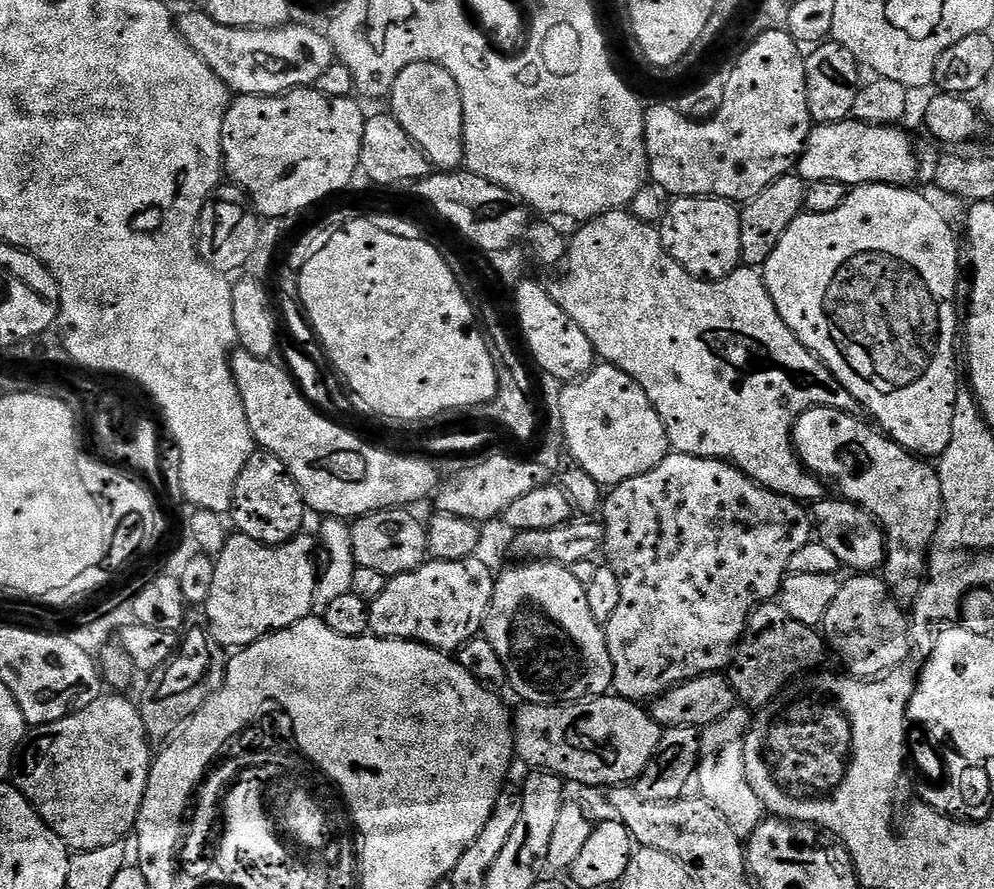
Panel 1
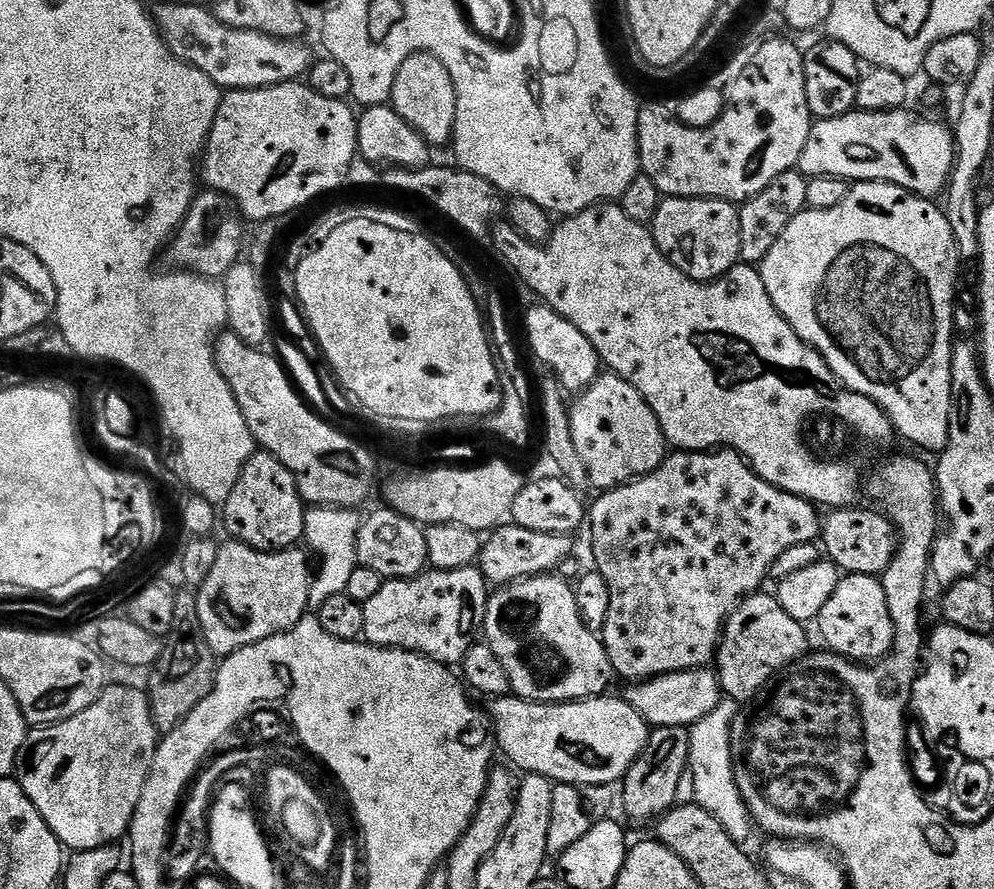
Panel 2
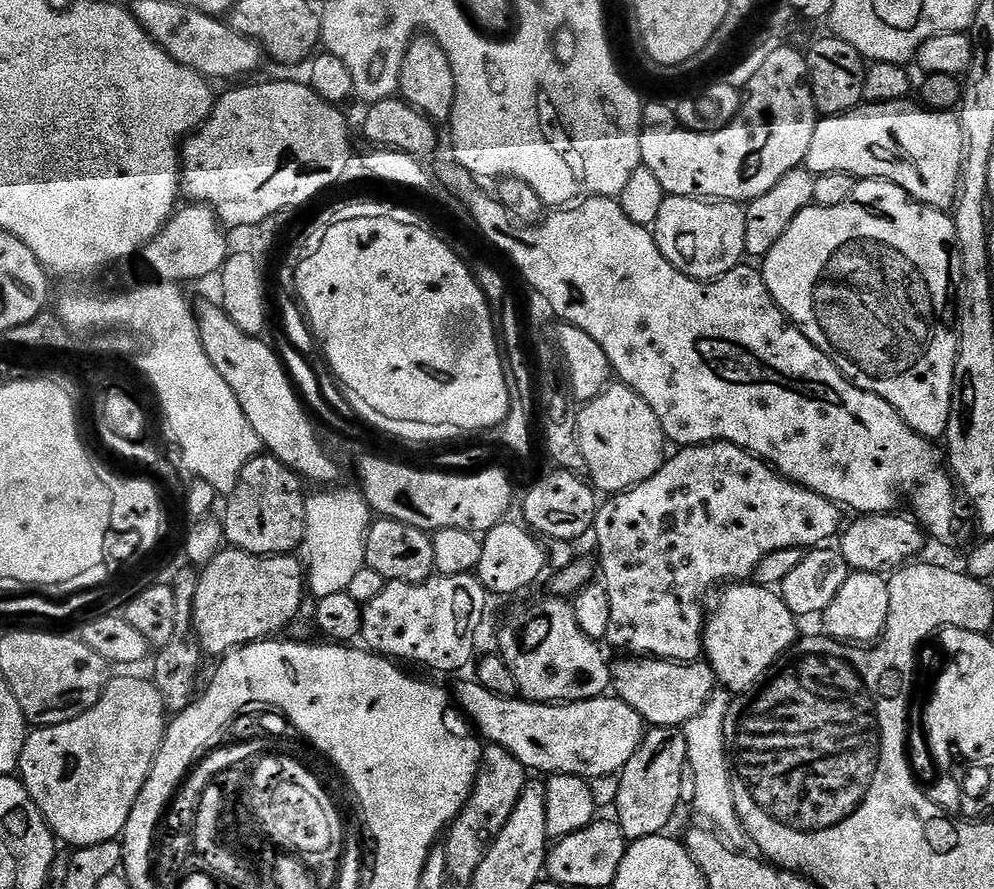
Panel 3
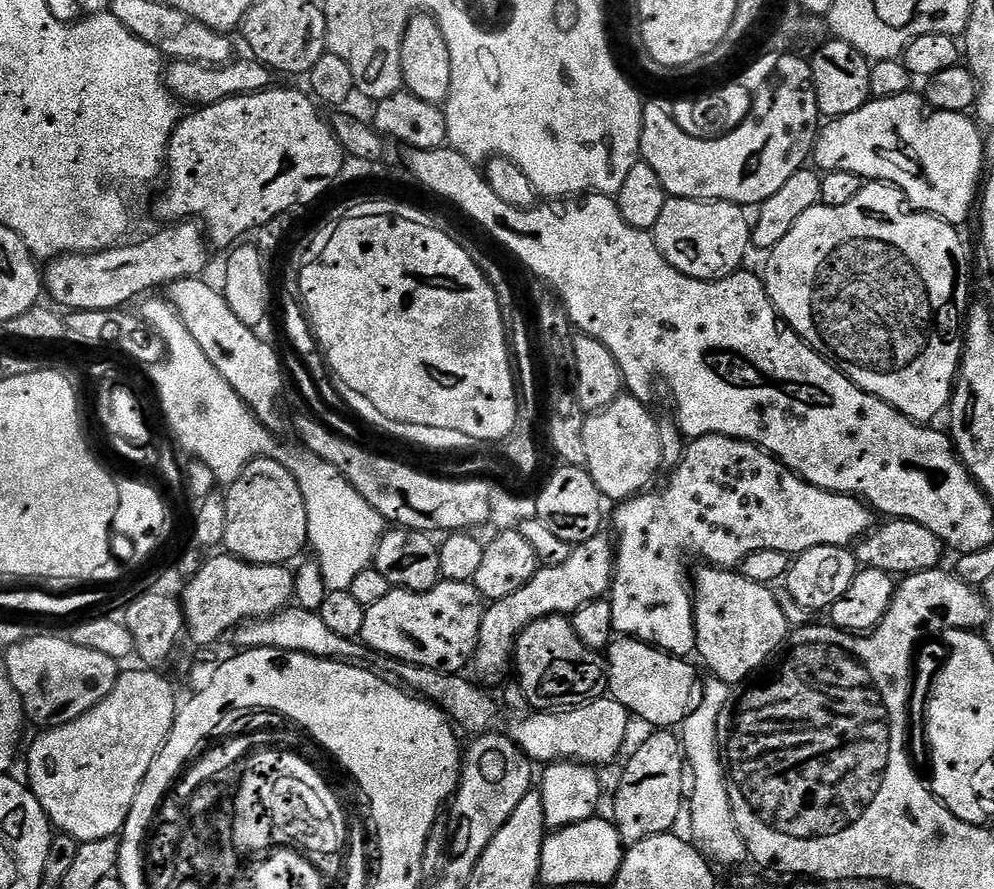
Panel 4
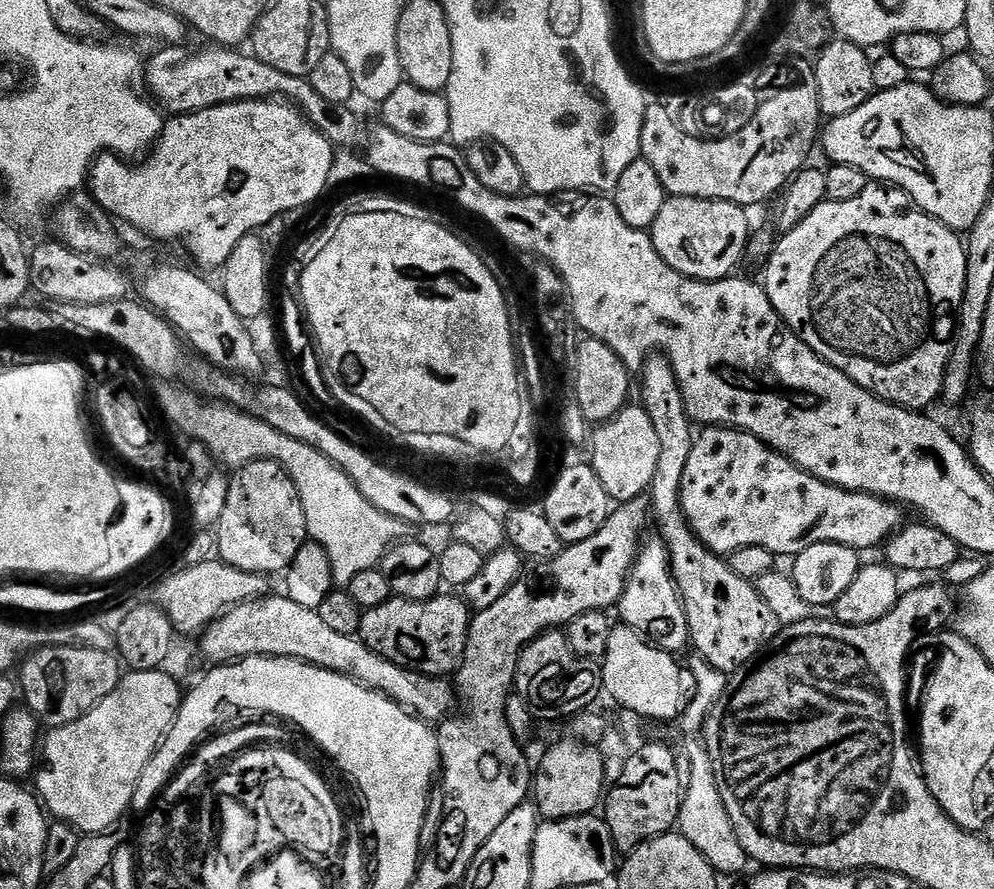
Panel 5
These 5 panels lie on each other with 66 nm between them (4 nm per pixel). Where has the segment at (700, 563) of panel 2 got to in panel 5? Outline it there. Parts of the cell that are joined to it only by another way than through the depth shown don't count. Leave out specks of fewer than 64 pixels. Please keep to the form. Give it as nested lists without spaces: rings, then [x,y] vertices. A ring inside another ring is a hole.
[[[708,426],[701,432],[704,433],[701,436],[699,433],[693,439],[690,462],[686,462],[686,474],[682,474],[682,490],[680,491],[682,494],[682,510],[686,514],[688,525],[694,530],[696,537],[718,556],[727,558],[733,552],[742,550],[746,546],[766,546],[766,550],[770,550],[773,556],[777,558],[783,558],[783,556],[795,558],[802,550],[822,542],[834,542],[857,550],[876,547],[876,549],[879,549],[887,541],[888,537],[900,531],[905,523],[906,517],[903,516],[905,513],[902,511],[901,505],[894,504],[891,500],[883,500],[882,497],[874,496],[870,492],[848,492],[845,488],[839,488],[818,479],[817,476],[811,476],[809,472],[804,472],[794,462],[790,462],[785,456],[774,451],[769,444],[762,443],[754,434],[741,432],[739,428],[725,428],[723,426]],[[659,538],[653,540],[653,544],[645,543],[636,556],[618,605],[618,613],[624,619],[621,620],[623,627],[633,628],[648,643],[655,644],[664,652],[680,654],[690,644],[686,610],[680,601],[676,582],[672,579],[672,570],[668,567],[668,551],[664,549],[664,542]]]

